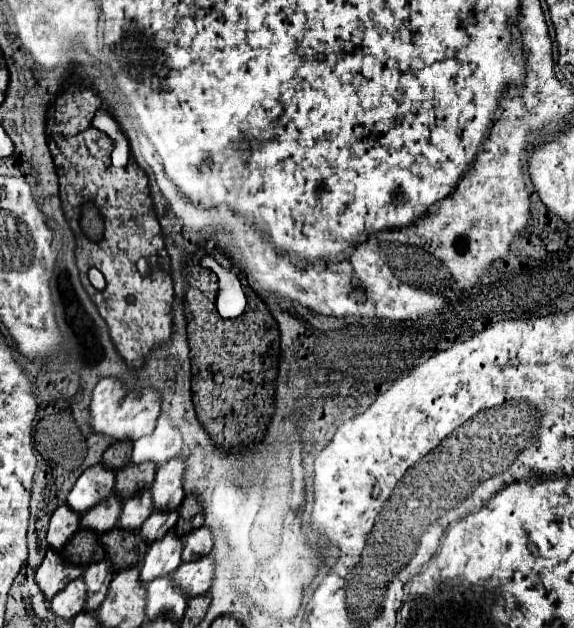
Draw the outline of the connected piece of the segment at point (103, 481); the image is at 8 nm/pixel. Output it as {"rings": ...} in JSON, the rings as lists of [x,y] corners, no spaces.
{"rings":[[[94,465],[80,475],[72,491],[68,493],[66,505],[70,505],[78,515],[86,513],[102,499],[106,499],[114,489],[114,471],[102,465]]]}

